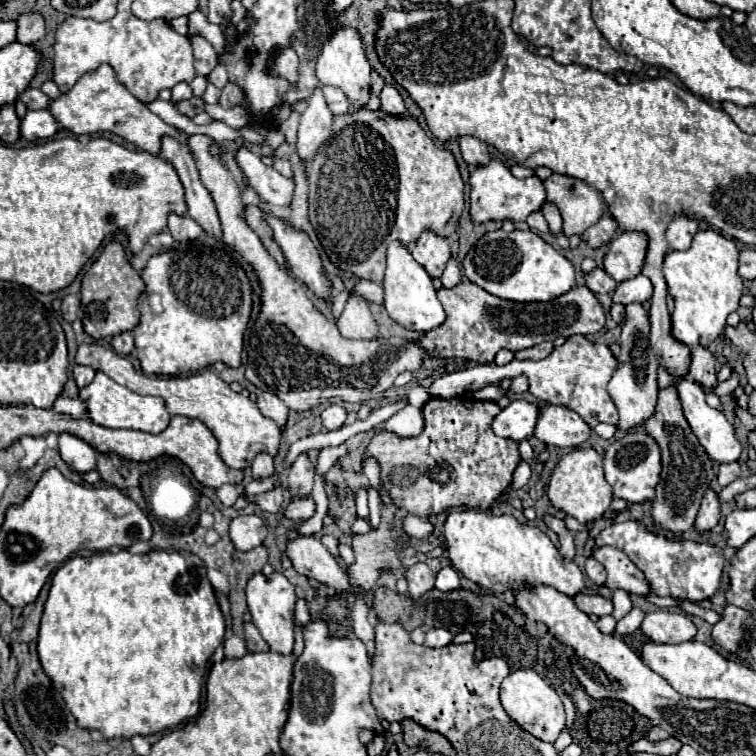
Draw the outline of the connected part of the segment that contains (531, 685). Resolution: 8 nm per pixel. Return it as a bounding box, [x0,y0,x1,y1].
[500,669,566,743]

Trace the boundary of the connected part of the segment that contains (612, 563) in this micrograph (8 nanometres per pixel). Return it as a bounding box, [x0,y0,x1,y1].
[592,547,652,597]

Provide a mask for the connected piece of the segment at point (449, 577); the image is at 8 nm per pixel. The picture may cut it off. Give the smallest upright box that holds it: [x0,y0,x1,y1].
[435,566,460,591]

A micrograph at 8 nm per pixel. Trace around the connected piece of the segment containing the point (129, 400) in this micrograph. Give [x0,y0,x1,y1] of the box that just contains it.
[80,371,172,433]

